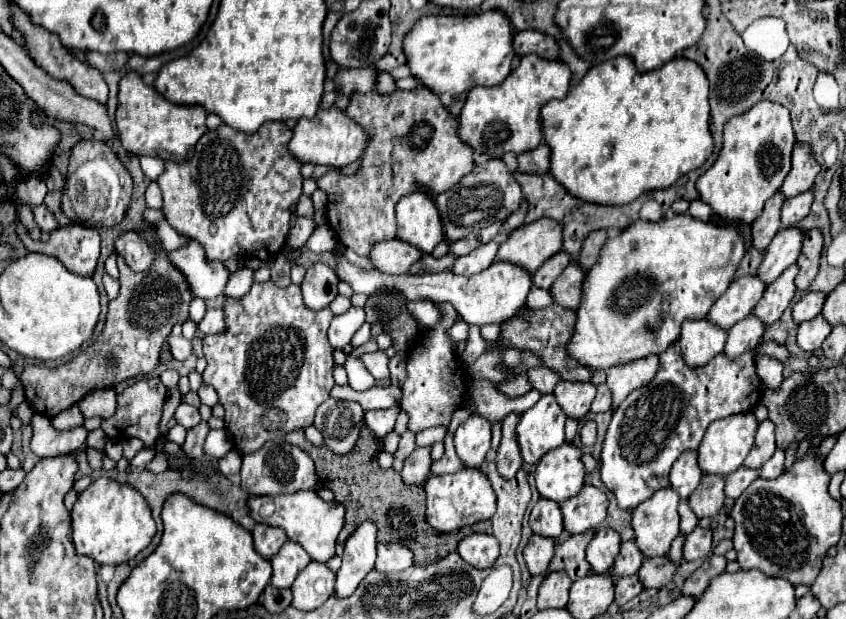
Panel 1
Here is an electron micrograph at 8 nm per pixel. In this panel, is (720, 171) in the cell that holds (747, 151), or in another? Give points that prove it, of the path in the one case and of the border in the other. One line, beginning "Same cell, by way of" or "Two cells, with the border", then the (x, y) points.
Same cell, by way of (723, 162)

